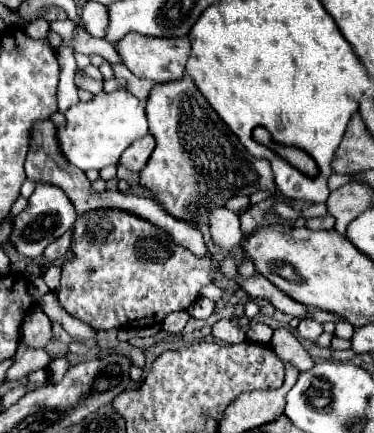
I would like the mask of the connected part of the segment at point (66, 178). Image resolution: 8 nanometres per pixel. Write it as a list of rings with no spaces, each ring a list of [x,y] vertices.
[[[40,121],[34,125],[34,131],[32,131],[32,137],[30,137],[30,151],[28,151],[28,157],[26,157],[26,177],[34,183],[50,183],[50,185],[56,185],[60,187],[66,197],[74,203],[78,215],[80,213],[86,213],[86,211],[92,211],[92,209],[108,209],[108,207],[114,207],[114,209],[124,209],[124,211],[132,211],[134,215],[140,215],[142,219],[148,219],[150,223],[162,227],[164,231],[168,231],[176,243],[182,243],[184,247],[188,247],[194,255],[206,255],[206,245],[204,245],[204,239],[202,239],[202,233],[200,229],[192,227],[190,223],[182,223],[174,217],[170,217],[162,207],[158,207],[158,203],[154,203],[152,199],[146,199],[146,197],[136,197],[136,195],[128,195],[128,193],[120,193],[120,191],[94,191],[92,189],[92,183],[90,179],[84,175],[84,171],[78,171],[76,167],[70,167],[70,163],[66,163],[66,159],[62,159],[62,153],[58,151],[58,133],[56,133],[56,127],[52,121]]]

